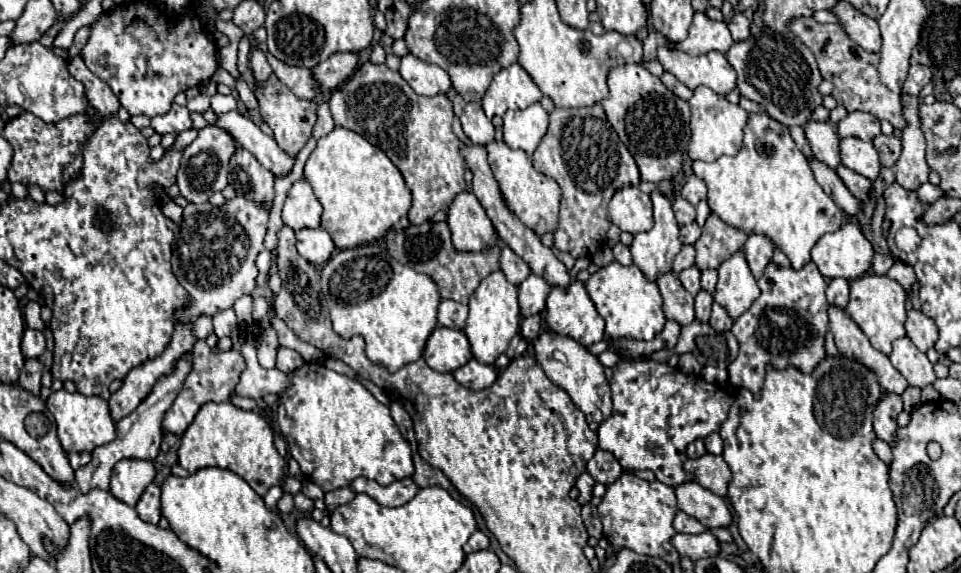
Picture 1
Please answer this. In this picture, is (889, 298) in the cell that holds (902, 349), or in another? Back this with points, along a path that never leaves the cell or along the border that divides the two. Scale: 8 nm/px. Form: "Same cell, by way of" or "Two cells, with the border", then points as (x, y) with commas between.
Two cells, with the border (888, 355), (890, 355), (890, 353), (892, 352), (892, 345), (894, 344), (894, 341), (898, 340), (899, 338), (906, 337)

